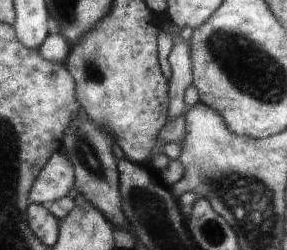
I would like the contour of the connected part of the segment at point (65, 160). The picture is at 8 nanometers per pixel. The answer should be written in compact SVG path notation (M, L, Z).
M62 152L54 154L37 175L29 199L34 204L49 205L74 194L76 172L72 161Z

